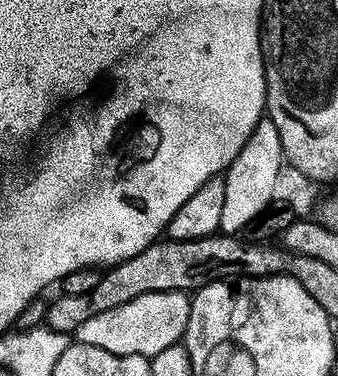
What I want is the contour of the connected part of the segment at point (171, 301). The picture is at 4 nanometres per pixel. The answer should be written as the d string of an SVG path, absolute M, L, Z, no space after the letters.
M148 292L136 296L120 307L103 311L92 319L87 319L75 334L76 340L88 346L100 347L112 354L139 354L152 358L171 345L178 344L183 338L190 319L191 299L188 294L179 292Z

